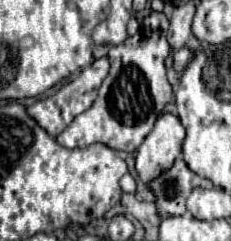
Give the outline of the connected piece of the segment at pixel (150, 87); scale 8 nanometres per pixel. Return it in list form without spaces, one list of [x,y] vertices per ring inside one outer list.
[[[143,30],[139,36],[127,38],[119,46],[111,46],[111,68],[99,88],[93,106],[79,114],[57,136],[57,142],[65,148],[85,148],[89,144],[101,142],[113,150],[137,150],[145,136],[153,130],[153,124],[163,112],[165,104],[173,98],[172,86],[167,82],[166,67],[163,64],[169,50],[171,48],[165,40],[165,34],[159,30]]]

